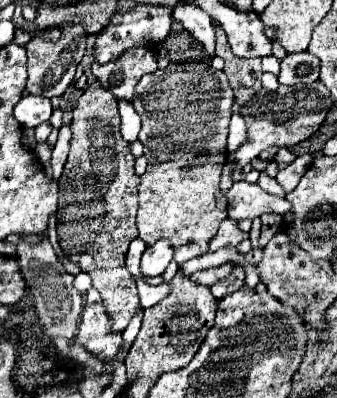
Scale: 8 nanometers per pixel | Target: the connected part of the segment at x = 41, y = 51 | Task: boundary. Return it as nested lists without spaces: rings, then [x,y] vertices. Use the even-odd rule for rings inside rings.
[[[67,28],[63,30],[63,36],[59,42],[47,42],[47,40],[41,40],[41,38],[33,38],[25,50],[27,50],[27,72],[29,72],[29,78],[27,78],[27,90],[31,94],[37,94],[37,96],[45,96],[45,98],[53,98],[53,96],[61,96],[67,86],[73,82],[75,78],[75,68],[77,64],[81,62],[83,54],[85,54],[85,46],[87,46],[87,40],[85,40],[87,32],[79,32],[79,28]]]

